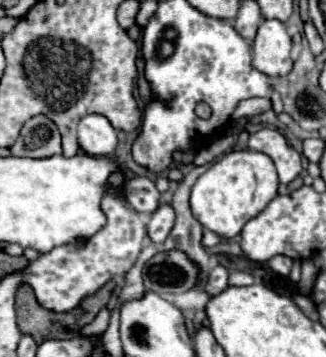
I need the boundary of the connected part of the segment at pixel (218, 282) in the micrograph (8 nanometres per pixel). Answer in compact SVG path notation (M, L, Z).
M216 265L216 267L210 271L208 283L206 283L206 293L208 293L208 295L214 295L214 293L220 293L220 291L226 289L226 287L228 287L228 271L226 271L226 267Z

